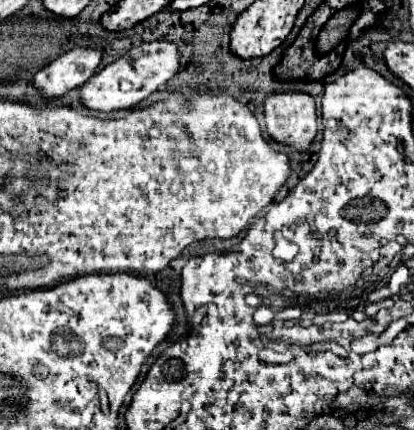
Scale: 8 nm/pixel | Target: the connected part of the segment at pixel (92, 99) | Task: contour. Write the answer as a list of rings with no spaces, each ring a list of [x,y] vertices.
[[[158,40],[158,42],[144,42],[130,52],[126,52],[116,62],[102,68],[98,74],[94,74],[80,92],[80,98],[84,106],[98,110],[98,112],[112,112],[120,108],[132,108],[144,98],[148,98],[154,90],[164,86],[172,76],[180,70],[180,50],[170,40]]]

